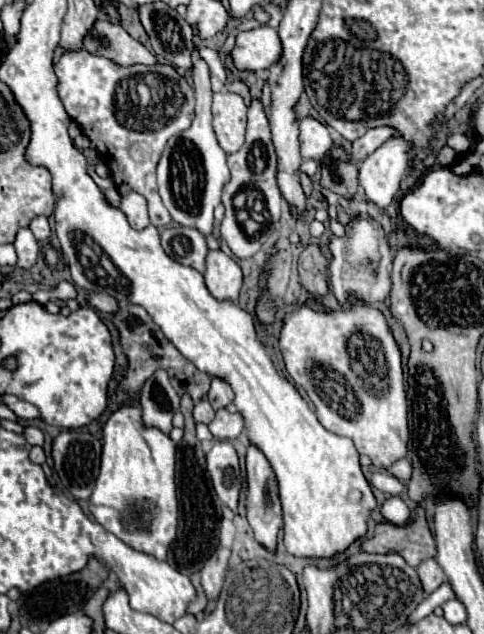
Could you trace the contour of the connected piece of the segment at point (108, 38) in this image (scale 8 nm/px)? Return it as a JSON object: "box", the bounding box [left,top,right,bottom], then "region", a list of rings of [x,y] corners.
{"box":[84,21,156,67],"region":[[[96,21],[92,25],[92,31],[84,37],[84,49],[124,67],[134,63],[156,63],[156,57],[142,43],[132,39],[120,25],[108,21]]]}

